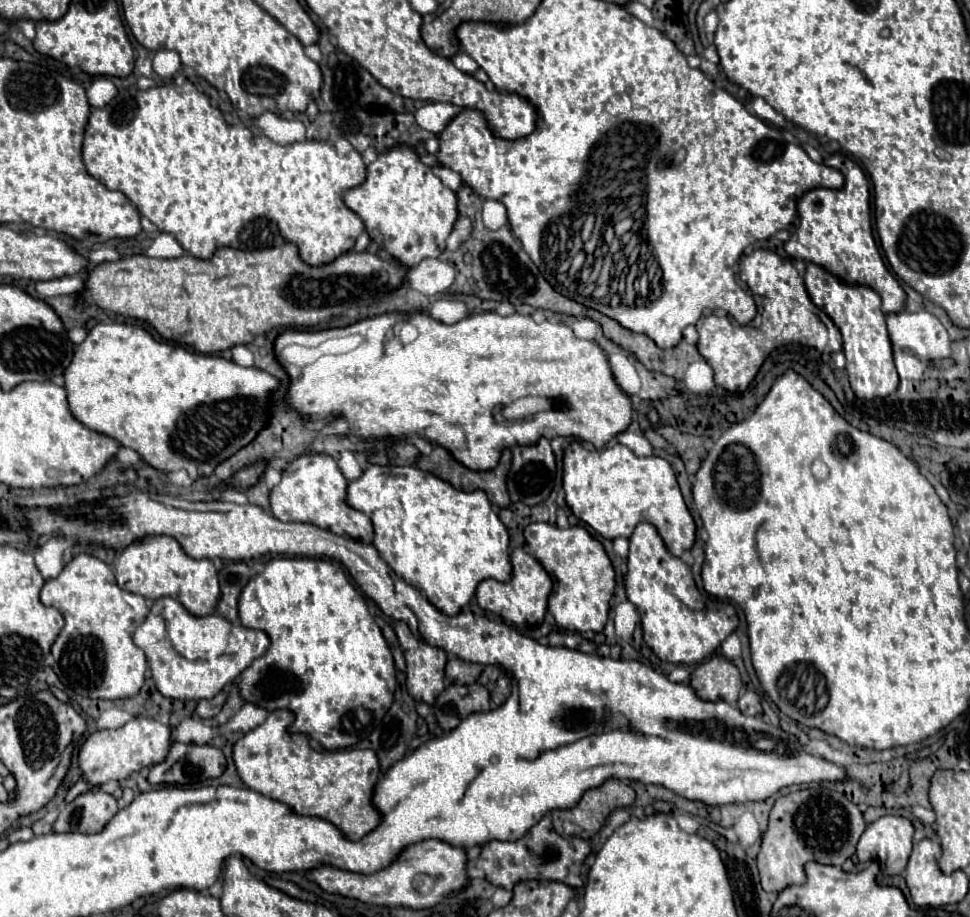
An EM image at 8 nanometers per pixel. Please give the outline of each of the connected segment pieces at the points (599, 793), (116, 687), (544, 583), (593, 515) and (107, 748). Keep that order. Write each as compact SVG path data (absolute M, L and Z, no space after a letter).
M607 779L603 785L585 791L585 795L581 797L581 801L575 807L551 811L551 815L553 815L553 827L563 837L589 839L589 837L593 837L603 827L603 821L607 819L607 815L613 809L617 809L617 807L629 807L633 803L633 799L635 799L635 791L629 787L627 781L623 781L623 779Z
M81 553L71 563L67 563L57 577L45 581L41 589L41 603L59 609L65 619L65 627L61 629L59 637L51 647L51 655L55 659L53 671L65 687L73 689L77 695L85 695L91 699L123 699L139 693L145 681L147 659L131 637L148 615L144 597L119 589L109 565L105 565L93 555Z
M521 547L513 549L511 553L511 565L513 565L513 573L511 579L501 583L495 579L483 579L477 585L477 603L481 609L491 611L495 615L501 615L505 621L511 621L513 625L519 627L531 627L535 623L539 623L547 611L547 597L551 593L551 577L549 573L541 567L541 563L531 557L529 553L525 553Z
M573 441L565 453L563 453L563 489L565 489L565 501L573 515L581 521L585 521L589 527L593 527L601 537L615 539L615 537L629 537L637 523L651 523L657 527L661 539L665 541L665 547L679 557L683 551L693 547L695 541L695 521L691 513L685 507L683 495L679 491L675 473L671 465L661 457L637 457L631 449L627 449L621 443L607 445L603 449L587 449L579 441Z
M131 719L119 729L103 729L91 733L81 751L79 751L79 769L85 777L85 781L93 787L103 785L111 779L119 781L129 777L133 771L139 771L141 767L149 767L155 763L161 763L169 751L171 745L171 727L163 725L155 719Z

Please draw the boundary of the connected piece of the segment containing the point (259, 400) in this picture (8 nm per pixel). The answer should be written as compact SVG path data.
M97 323L93 329L89 329L87 339L75 349L67 371L63 371L63 377L65 377L65 391L67 391L69 411L73 413L73 417L77 421L81 421L85 427L89 427L89 429L93 429L93 431L97 431L101 435L107 435L107 437L115 439L119 445L137 451L141 455L141 459L145 463L149 463L151 467L155 467L159 471L165 471L165 473L185 469L191 479L211 475L221 461L235 455L241 447L245 447L257 435L257 431L265 425L265 417L269 413L267 395L269 395L271 389L275 389L279 385L279 381L273 375L269 375L269 373L265 373L265 371L261 371L257 367L241 367L241 365L237 365L237 363L233 363L229 359L217 357L217 355L205 355L205 353L197 353L197 351L187 349L187 347L179 344L169 343L164 340L158 341L153 339L153 336L148 331L145 331L143 327L130 323Z

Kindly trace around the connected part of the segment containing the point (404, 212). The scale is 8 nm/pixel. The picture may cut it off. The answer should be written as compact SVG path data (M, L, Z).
M397 145L379 155L377 161L367 167L367 179L349 189L343 201L363 219L371 241L393 259L399 259L403 267L413 267L425 257L439 257L457 219L455 193L405 145Z

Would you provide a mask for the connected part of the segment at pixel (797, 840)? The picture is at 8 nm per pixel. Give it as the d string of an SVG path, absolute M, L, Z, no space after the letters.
M815 787L777 797L769 811L769 825L763 833L761 849L757 855L761 887L765 891L779 893L789 885L805 883L803 865L807 861L841 867L851 855L855 855L857 841L865 827L867 823L863 821L859 807L839 791Z

